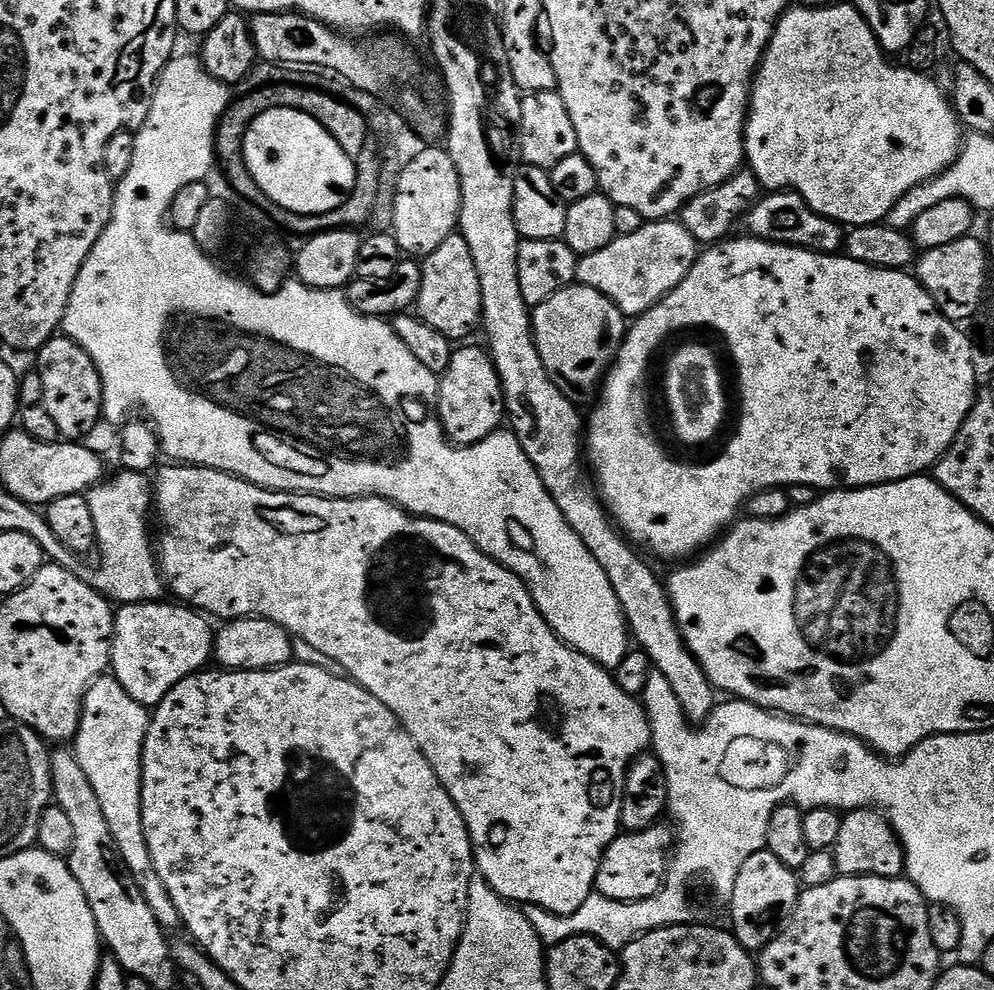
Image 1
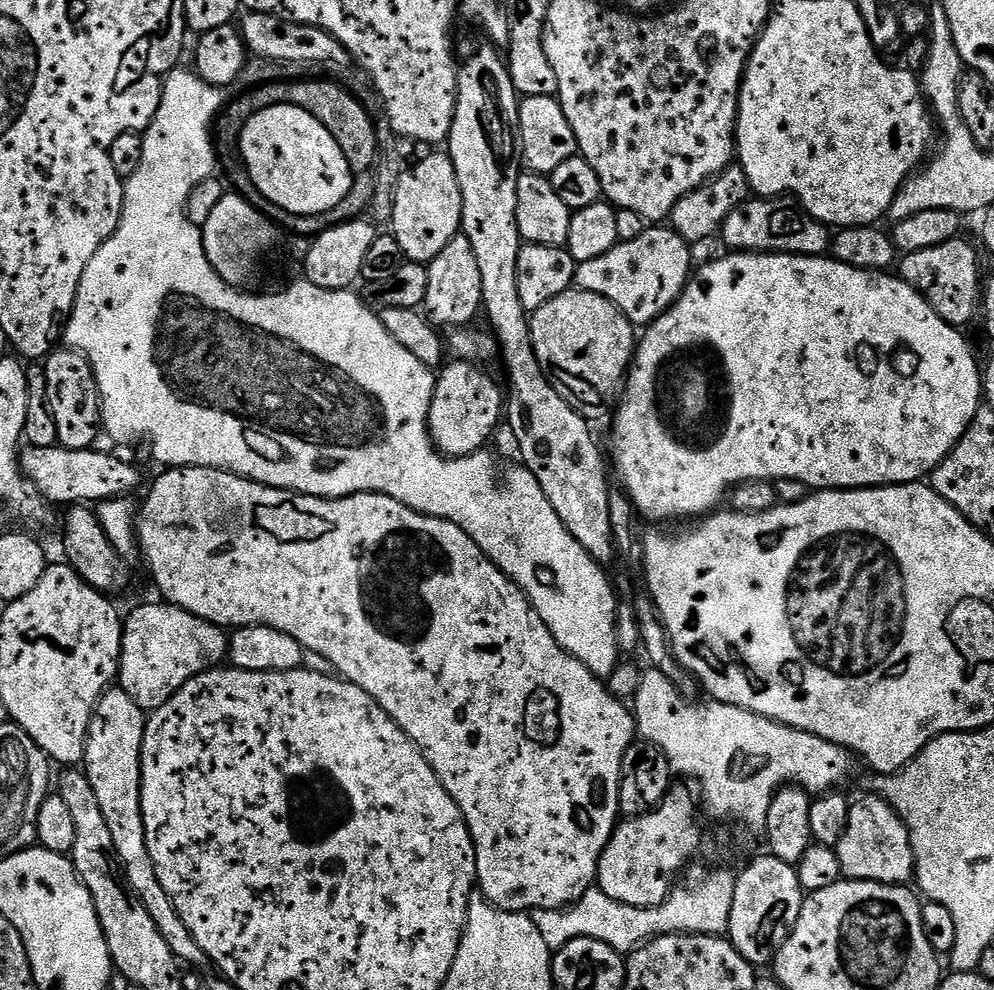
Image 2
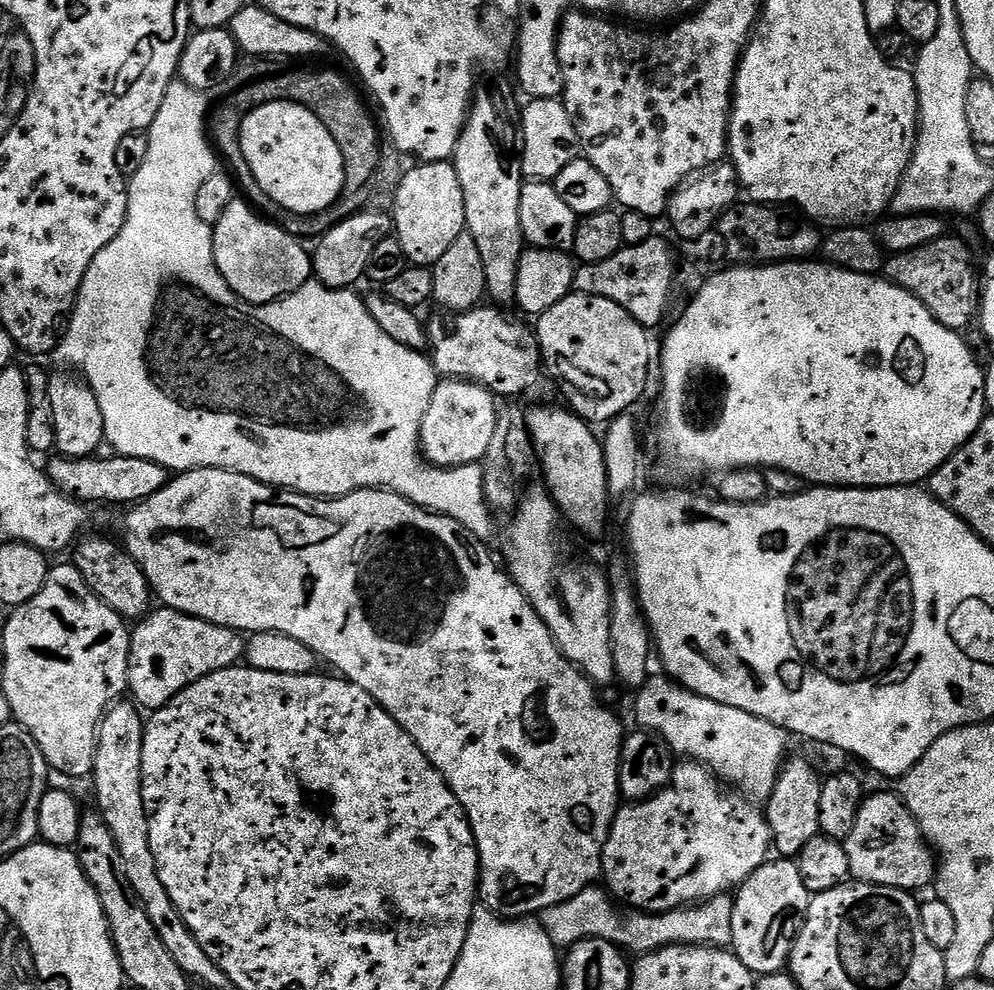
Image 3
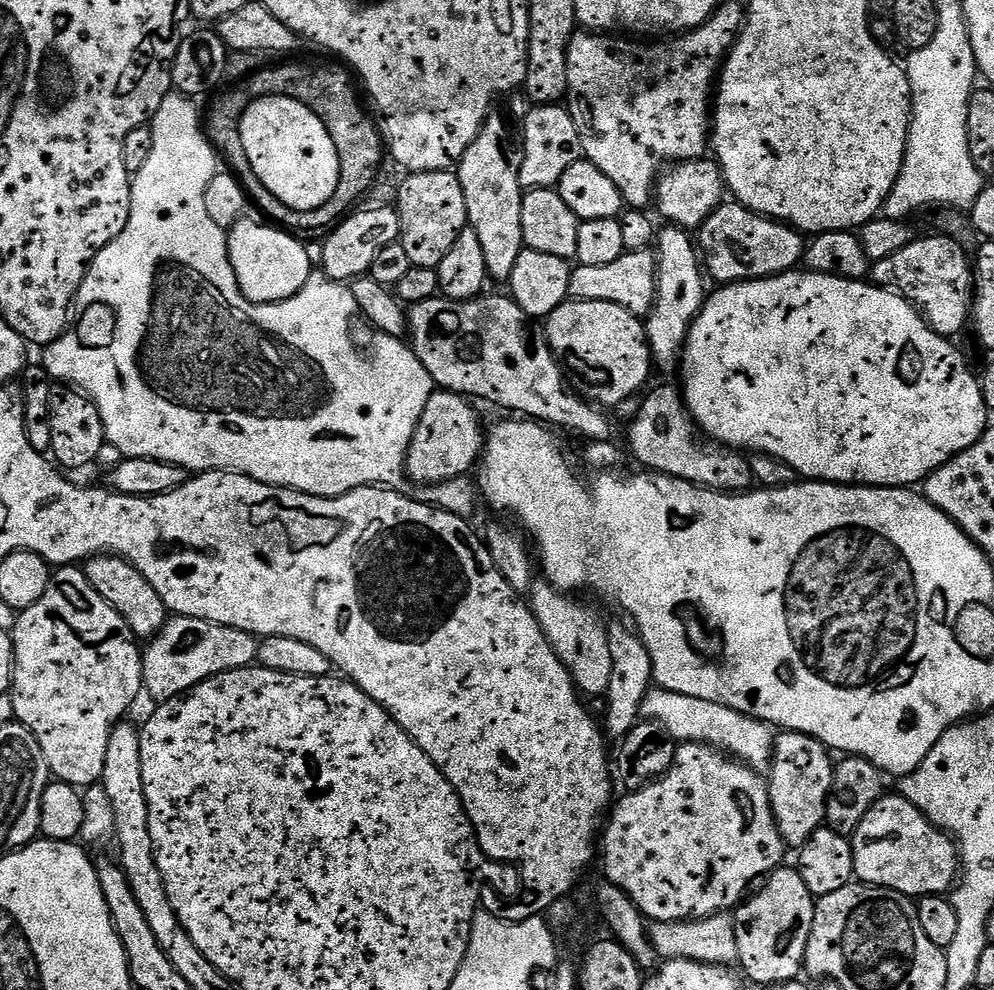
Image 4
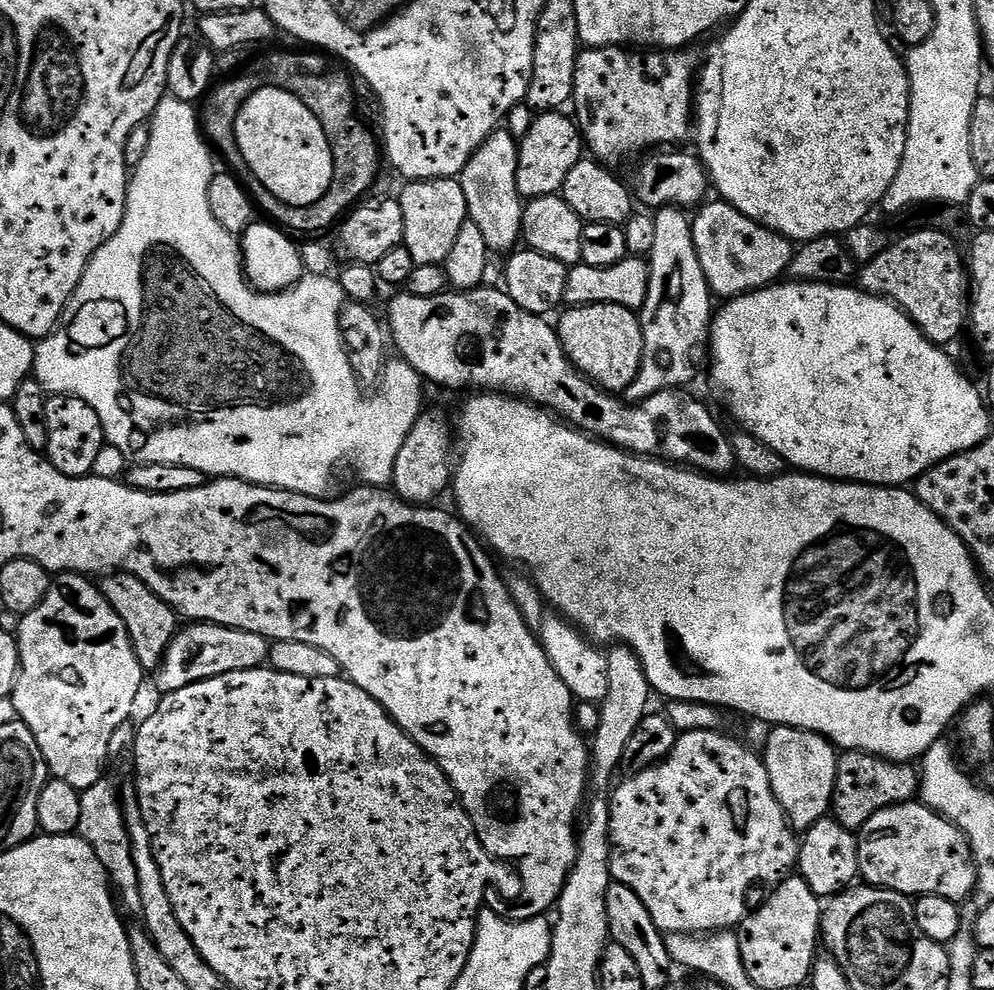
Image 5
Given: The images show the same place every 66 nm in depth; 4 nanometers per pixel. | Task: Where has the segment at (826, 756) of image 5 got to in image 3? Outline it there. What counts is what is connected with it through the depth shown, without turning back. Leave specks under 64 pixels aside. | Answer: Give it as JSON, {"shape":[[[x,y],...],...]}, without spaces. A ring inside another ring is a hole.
{"shape":[[[788,758],[780,765],[780,775],[776,777],[776,784],[768,796],[763,813],[770,826],[772,847],[781,857],[799,856],[800,851],[814,837],[820,835],[818,805],[822,802],[823,785],[822,776],[819,776],[804,760]]]}

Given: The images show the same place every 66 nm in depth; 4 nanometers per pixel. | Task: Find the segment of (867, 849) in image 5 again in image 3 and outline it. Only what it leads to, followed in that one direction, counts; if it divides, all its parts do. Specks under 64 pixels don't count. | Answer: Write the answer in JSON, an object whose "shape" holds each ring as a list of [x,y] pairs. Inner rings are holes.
{"shape":[[[895,791],[865,795],[858,818],[854,818],[854,830],[850,830],[850,838],[842,843],[846,858],[850,858],[853,881],[915,893],[916,888],[924,888],[927,884],[929,887],[936,879],[937,865],[930,845],[921,834],[914,814],[910,814]]]}

